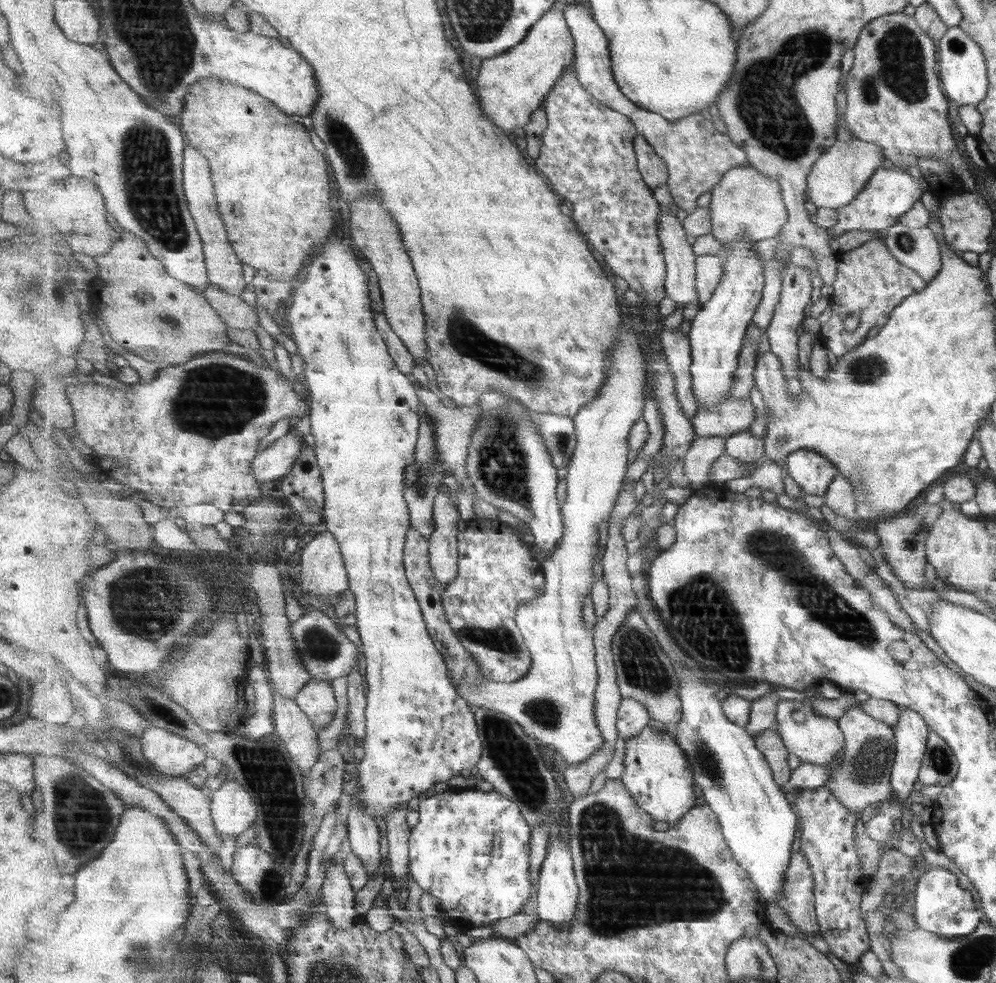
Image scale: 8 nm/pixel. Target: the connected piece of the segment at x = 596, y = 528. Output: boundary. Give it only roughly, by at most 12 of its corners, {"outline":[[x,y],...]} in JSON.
{"outline":[[622,325],[575,417],[564,538],[517,622],[514,683],[454,682],[569,765],[595,755],[599,684],[584,619],[649,382]]}

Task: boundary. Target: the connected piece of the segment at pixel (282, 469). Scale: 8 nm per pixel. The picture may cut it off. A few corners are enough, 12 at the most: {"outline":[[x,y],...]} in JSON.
{"outline":[[290,429],[257,452],[251,472],[261,484],[289,475],[305,440]]}

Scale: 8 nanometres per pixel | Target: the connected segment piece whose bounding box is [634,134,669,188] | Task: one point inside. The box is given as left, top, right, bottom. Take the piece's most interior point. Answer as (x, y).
(654, 169)

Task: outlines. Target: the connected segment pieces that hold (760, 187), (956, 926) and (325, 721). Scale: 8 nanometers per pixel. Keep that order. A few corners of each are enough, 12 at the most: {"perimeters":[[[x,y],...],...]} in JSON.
{"perimeters":[[[753,166],[712,190],[712,233],[724,245],[782,234],[781,185]],[[927,866],[915,886],[916,928],[947,940],[980,923],[954,874]],[[312,679],[296,702],[319,729],[337,712],[326,680]]]}

